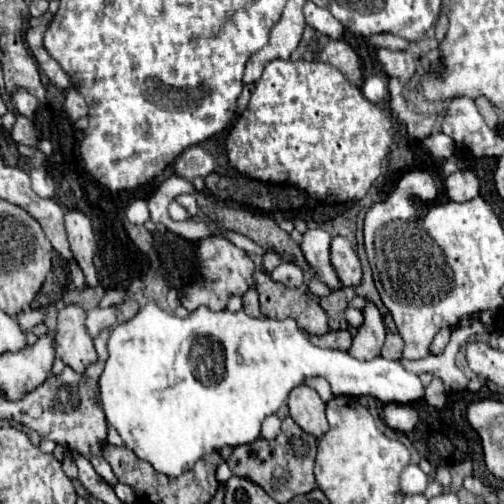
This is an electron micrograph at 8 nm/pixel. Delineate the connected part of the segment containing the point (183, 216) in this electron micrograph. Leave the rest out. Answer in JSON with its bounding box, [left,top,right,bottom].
[168,200,192,220]

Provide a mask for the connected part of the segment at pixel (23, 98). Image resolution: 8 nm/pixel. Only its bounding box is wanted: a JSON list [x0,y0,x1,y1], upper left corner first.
[12,92,38,118]

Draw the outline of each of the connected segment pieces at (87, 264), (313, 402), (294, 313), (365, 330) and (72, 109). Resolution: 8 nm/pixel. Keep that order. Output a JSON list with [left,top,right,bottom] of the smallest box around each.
[[66,210,98,288],[288,386,328,438],[254,272,328,336],[348,302,384,360],[64,88,88,122]]

